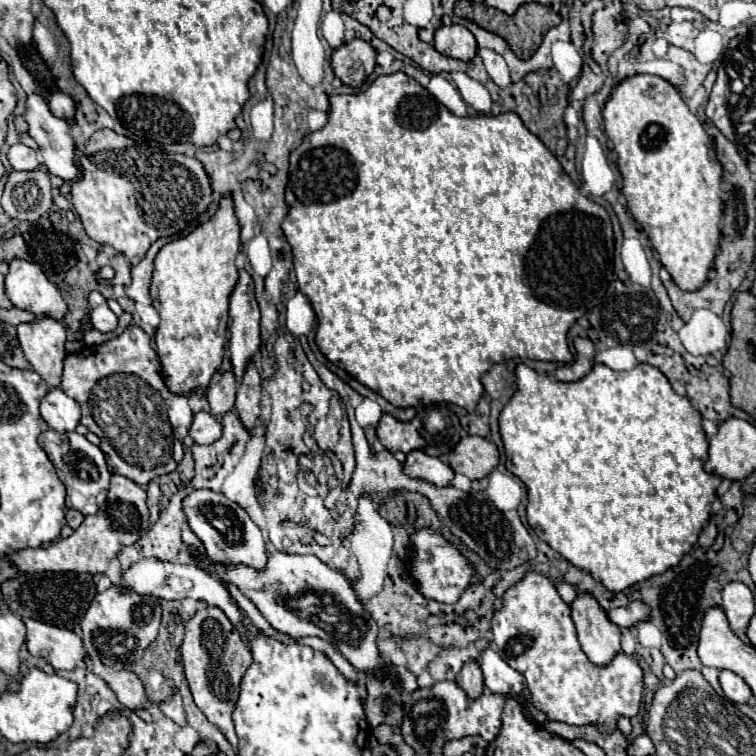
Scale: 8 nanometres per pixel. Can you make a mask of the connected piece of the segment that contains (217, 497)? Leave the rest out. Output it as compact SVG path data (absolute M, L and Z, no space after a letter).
M198 489L184 499L184 513L192 531L202 539L208 557L220 565L248 565L256 571L268 563L268 547L260 527L248 517L248 513L226 499L222 493Z

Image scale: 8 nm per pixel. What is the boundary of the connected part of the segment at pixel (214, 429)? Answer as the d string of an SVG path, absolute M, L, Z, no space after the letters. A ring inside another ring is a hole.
M200 411L194 415L194 423L190 427L190 437L196 443L208 445L208 443L216 441L220 435L222 435L222 425L210 411Z

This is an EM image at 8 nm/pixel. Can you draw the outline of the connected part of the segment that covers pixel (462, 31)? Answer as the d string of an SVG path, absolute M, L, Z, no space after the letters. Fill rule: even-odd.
M444 25L436 29L434 47L452 59L470 61L476 55L478 43L464 25Z

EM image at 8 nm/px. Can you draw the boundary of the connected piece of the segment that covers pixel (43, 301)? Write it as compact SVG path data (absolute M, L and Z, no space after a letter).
M12 259L10 271L4 281L4 289L14 307L32 311L58 315L62 313L62 297L54 283L42 273L42 269L24 259Z

